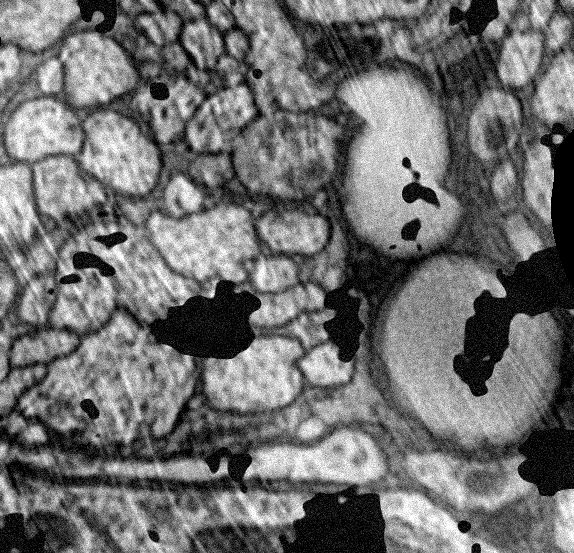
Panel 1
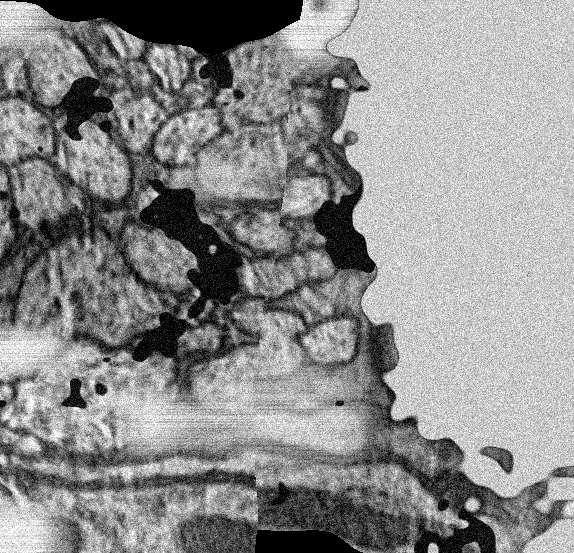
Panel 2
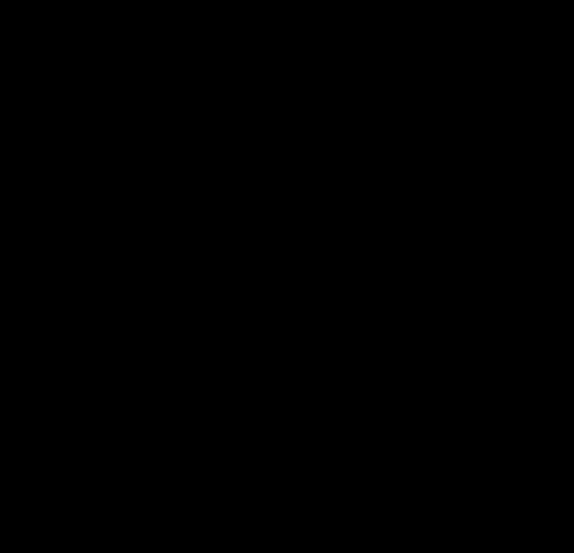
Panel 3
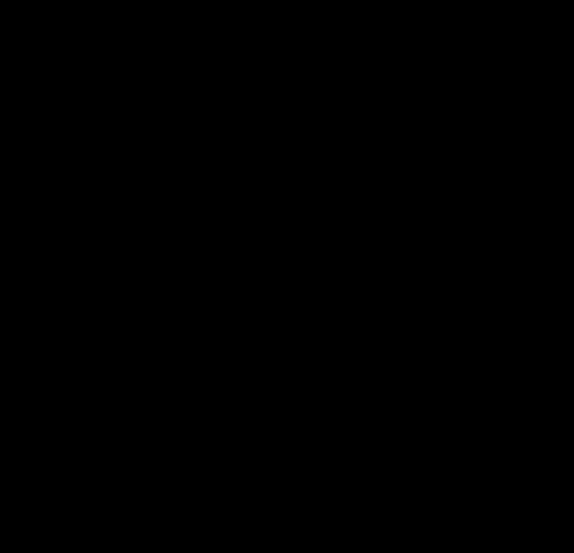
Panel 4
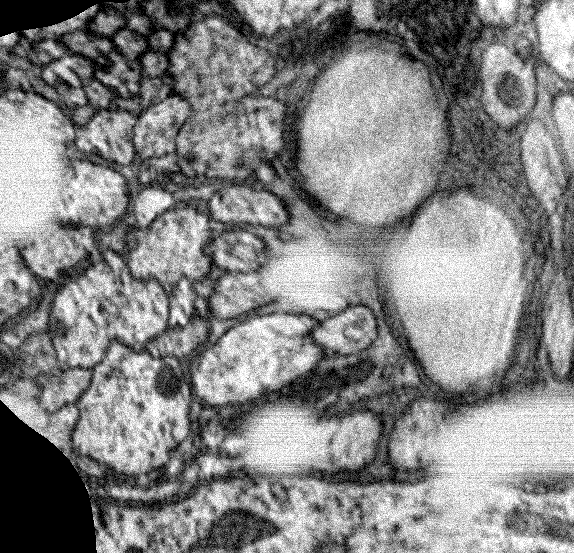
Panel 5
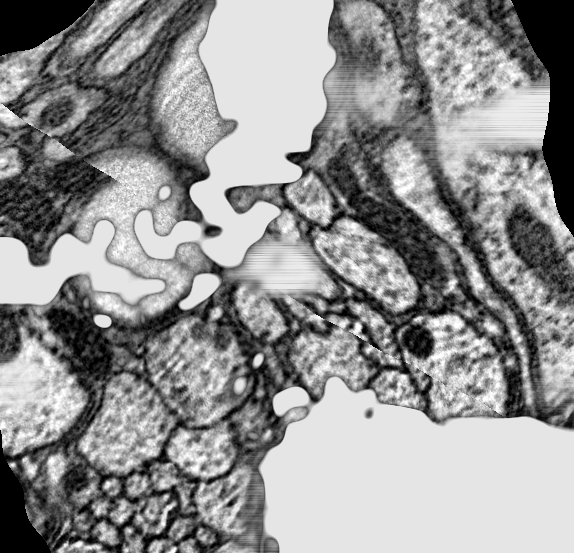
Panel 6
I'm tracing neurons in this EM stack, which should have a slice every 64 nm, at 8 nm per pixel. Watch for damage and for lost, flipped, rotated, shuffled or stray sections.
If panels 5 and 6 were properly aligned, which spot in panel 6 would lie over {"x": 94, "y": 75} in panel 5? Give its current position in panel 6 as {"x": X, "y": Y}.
{"x": 161, "y": 535}

